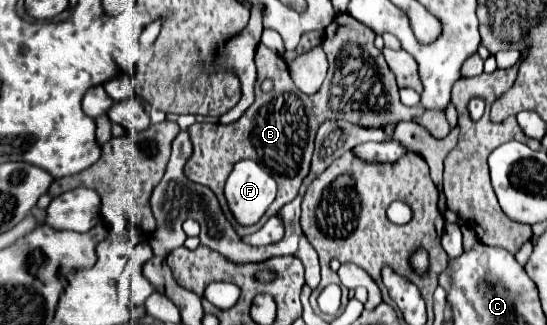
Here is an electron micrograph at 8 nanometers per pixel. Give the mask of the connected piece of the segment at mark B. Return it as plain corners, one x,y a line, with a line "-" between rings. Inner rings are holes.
332,21
324,35
324,51
328,55
330,69
320,91
314,95
304,95
302,91
298,91
288,75
284,59
270,51
266,45
258,45
258,83
255,85
254,105
232,125
194,123
188,129
194,143
194,155
192,161
188,161
186,175
194,177
196,183
212,187
218,199
222,199
224,183
232,167
242,159
252,159
262,165
264,171
268,171
278,183
278,195
272,203
272,209
280,209
284,203
292,201
298,195
298,183
302,183
302,179
308,175
316,127
324,119
348,119
364,127
416,121
436,137
446,137
450,133
450,123
442,109
402,105
394,75
388,69
382,51
374,47
374,39
376,33
360,21
-
264,79
270,79
274,83
269,93
261,90

